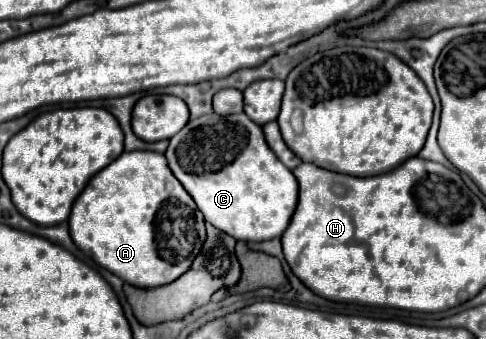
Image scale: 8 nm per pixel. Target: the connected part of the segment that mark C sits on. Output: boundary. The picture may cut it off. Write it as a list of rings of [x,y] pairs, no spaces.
[[[216,113],[192,119],[170,139],[168,167],[204,213],[206,223],[238,241],[270,241],[282,237],[296,203],[298,181],[290,169],[272,155],[262,127],[246,113],[220,117]]]

